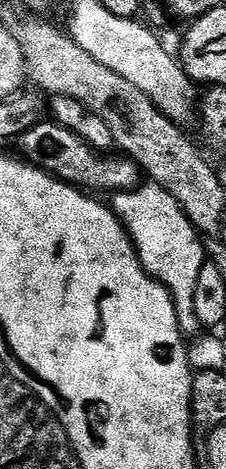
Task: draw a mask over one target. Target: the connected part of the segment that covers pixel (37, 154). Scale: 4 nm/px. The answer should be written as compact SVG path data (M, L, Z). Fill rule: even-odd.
M47 118L42 123L32 126L32 130L25 132L20 138L22 144L21 155L37 168L43 168L50 176L72 184L75 188L89 190L94 194L110 192L117 194L137 188L143 183L144 173L136 161L125 154L107 154L96 151L80 134L72 134L64 126L55 124L53 119ZM91 188L91 189L90 189Z

